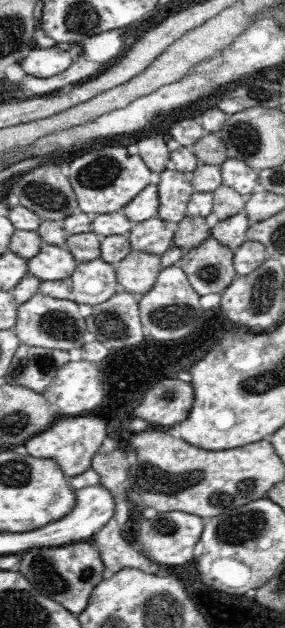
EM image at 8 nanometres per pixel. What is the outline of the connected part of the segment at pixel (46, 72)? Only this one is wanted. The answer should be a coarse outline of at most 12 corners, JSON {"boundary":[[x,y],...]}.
{"boundary":[[60,46],[35,47],[25,72],[51,78],[71,66],[73,56]]}

